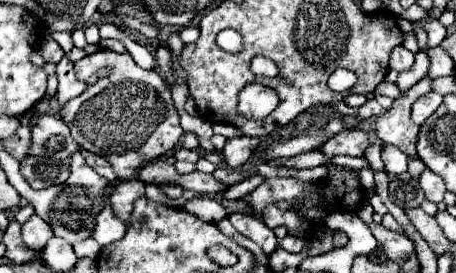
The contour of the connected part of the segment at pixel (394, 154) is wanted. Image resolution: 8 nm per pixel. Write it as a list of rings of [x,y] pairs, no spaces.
[[[384,146],[382,148],[382,160],[384,160],[384,166],[386,166],[386,172],[392,172],[392,174],[404,174],[408,168],[408,158],[402,150],[394,148],[394,146]]]

